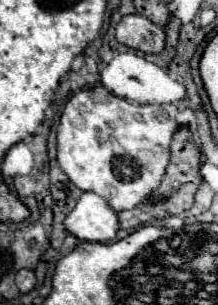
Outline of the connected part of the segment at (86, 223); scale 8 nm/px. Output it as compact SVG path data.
M92 191L82 193L74 211L66 217L64 225L68 233L76 235L78 239L98 243L112 241L120 229L118 211L112 209L104 197Z

